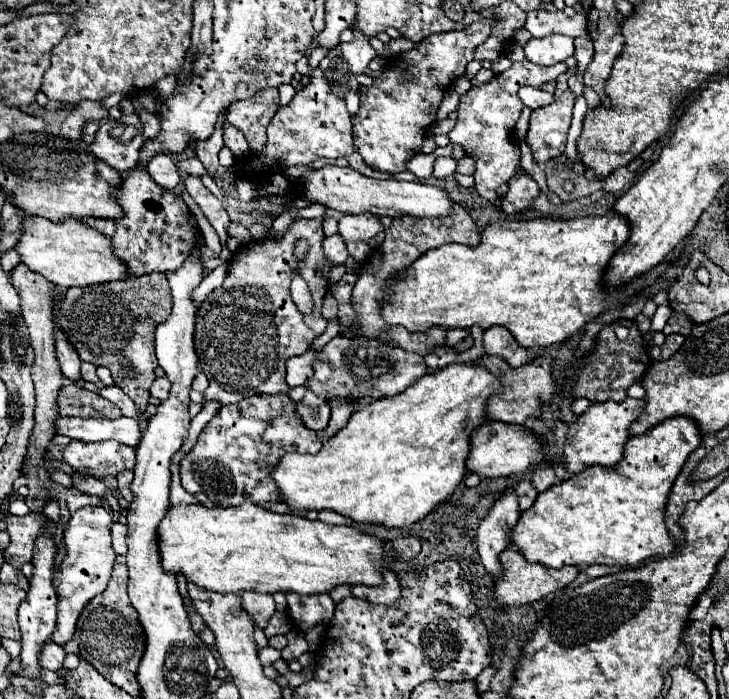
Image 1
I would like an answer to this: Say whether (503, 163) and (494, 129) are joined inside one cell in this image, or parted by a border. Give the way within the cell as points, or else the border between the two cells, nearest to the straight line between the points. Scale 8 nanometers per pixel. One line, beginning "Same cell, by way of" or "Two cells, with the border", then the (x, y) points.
Same cell, by way of (498, 146)

